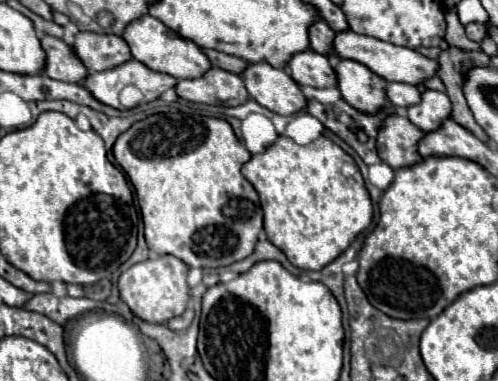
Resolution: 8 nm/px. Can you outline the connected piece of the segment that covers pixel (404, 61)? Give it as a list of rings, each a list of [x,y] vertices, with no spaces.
[[[350,29],[346,33],[336,33],[332,49],[340,59],[354,59],[354,61],[366,65],[368,69],[372,69],[376,75],[380,75],[386,81],[402,81],[402,83],[418,85],[424,79],[436,75],[436,69],[438,69],[438,63],[434,59],[428,59],[414,49],[392,45],[392,43],[386,43],[386,41],[380,41],[380,39],[374,39],[368,35],[358,35]]]

